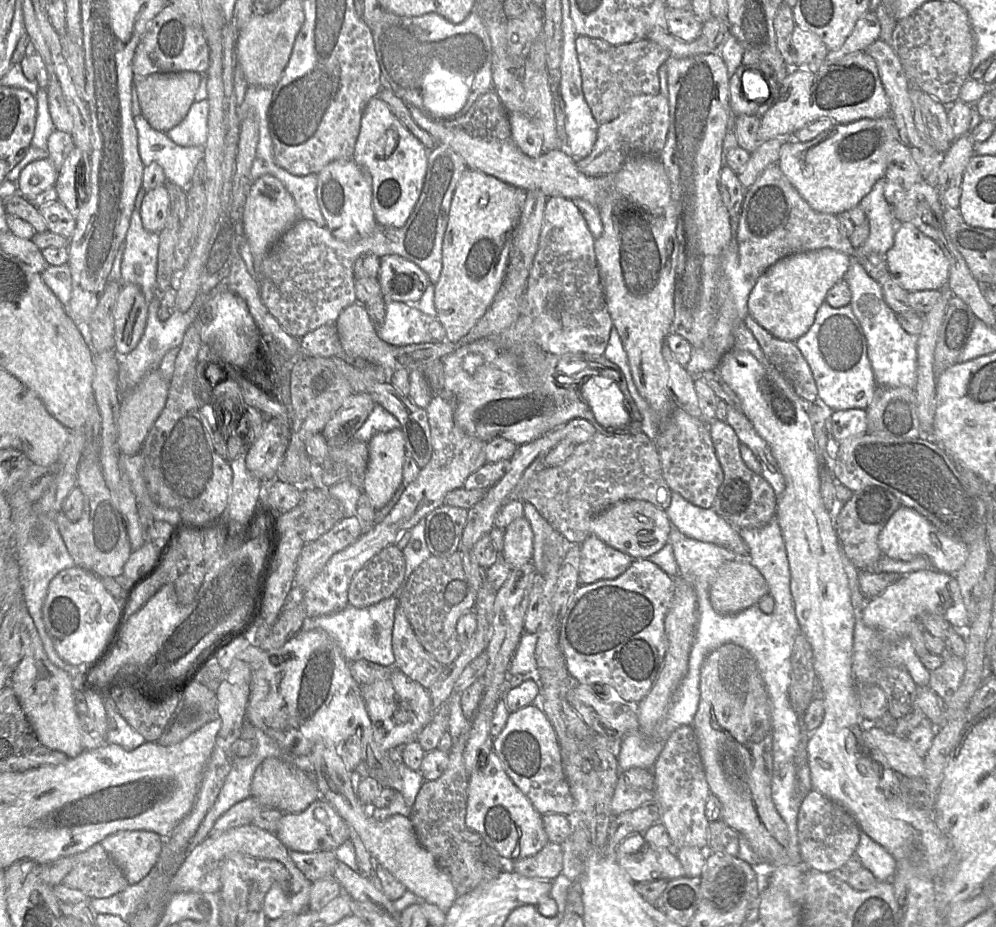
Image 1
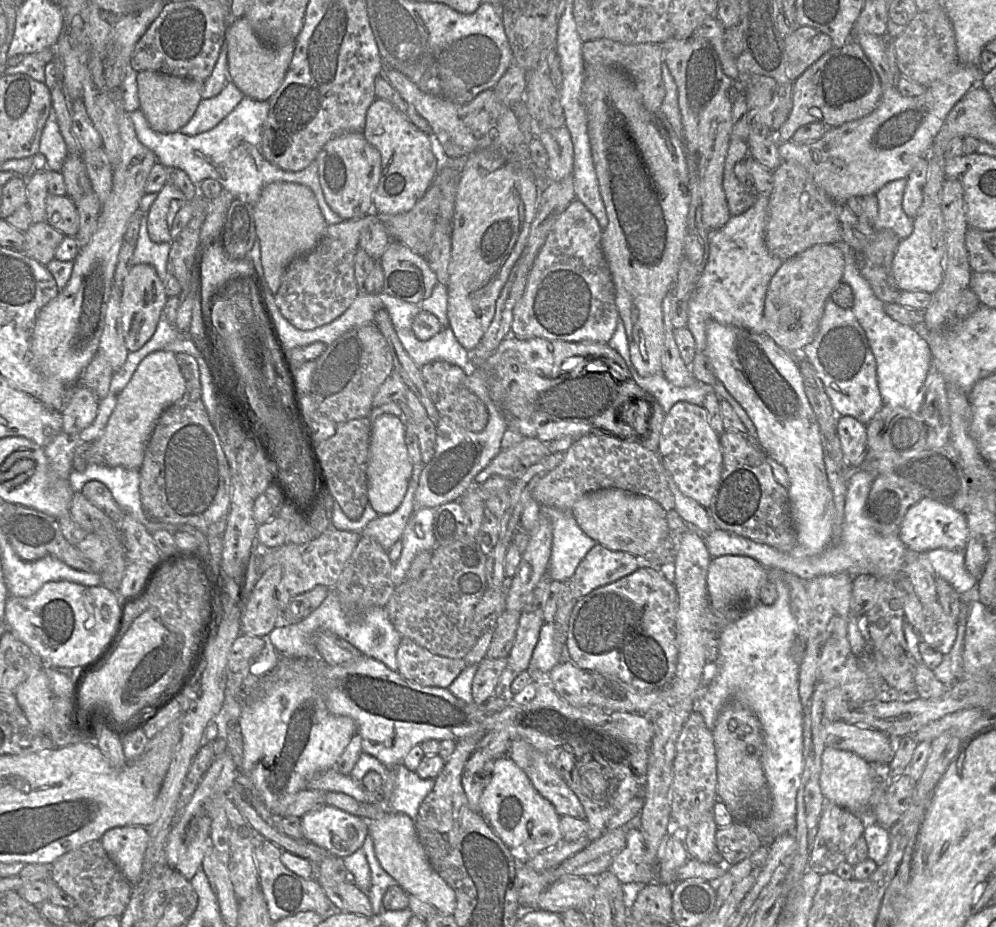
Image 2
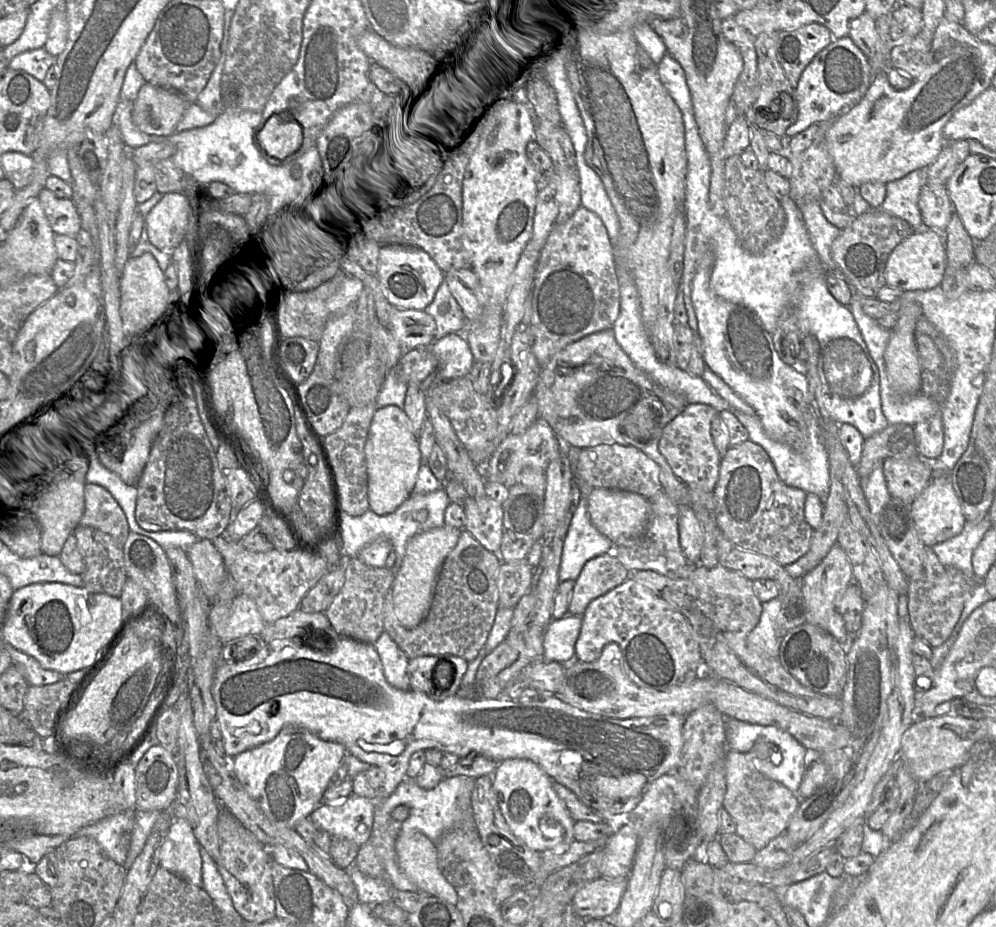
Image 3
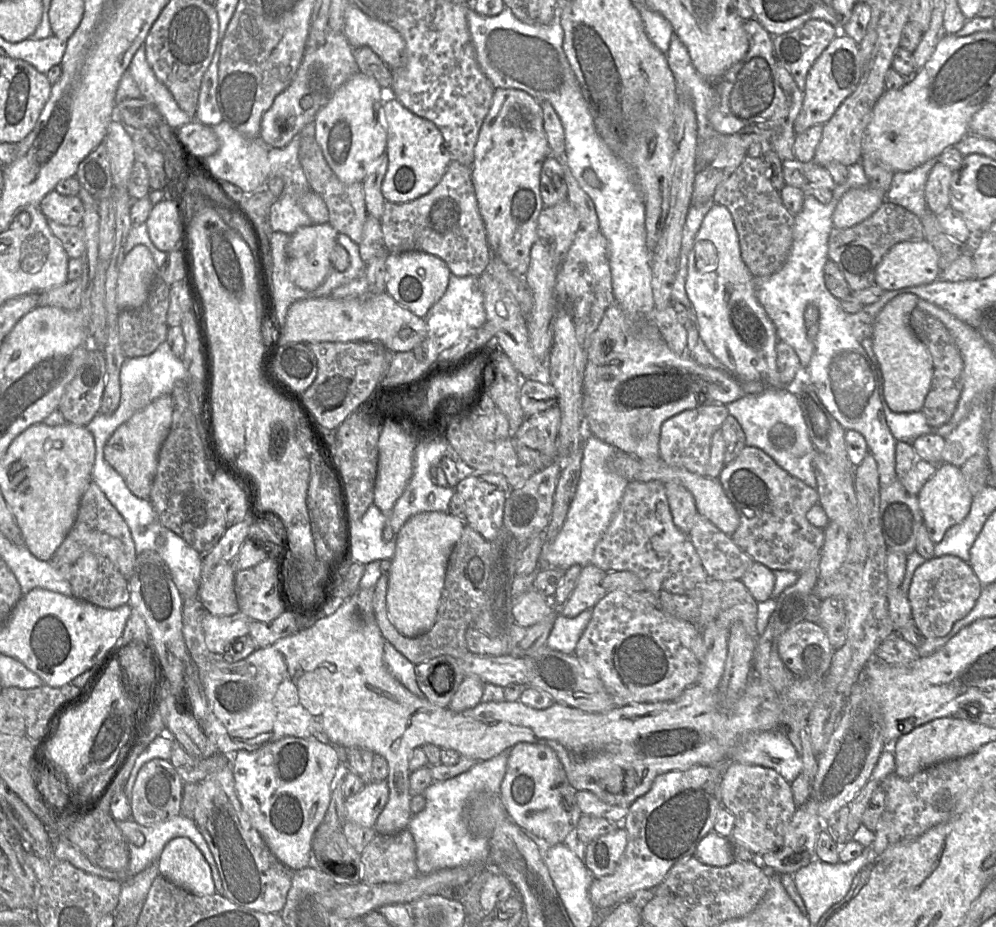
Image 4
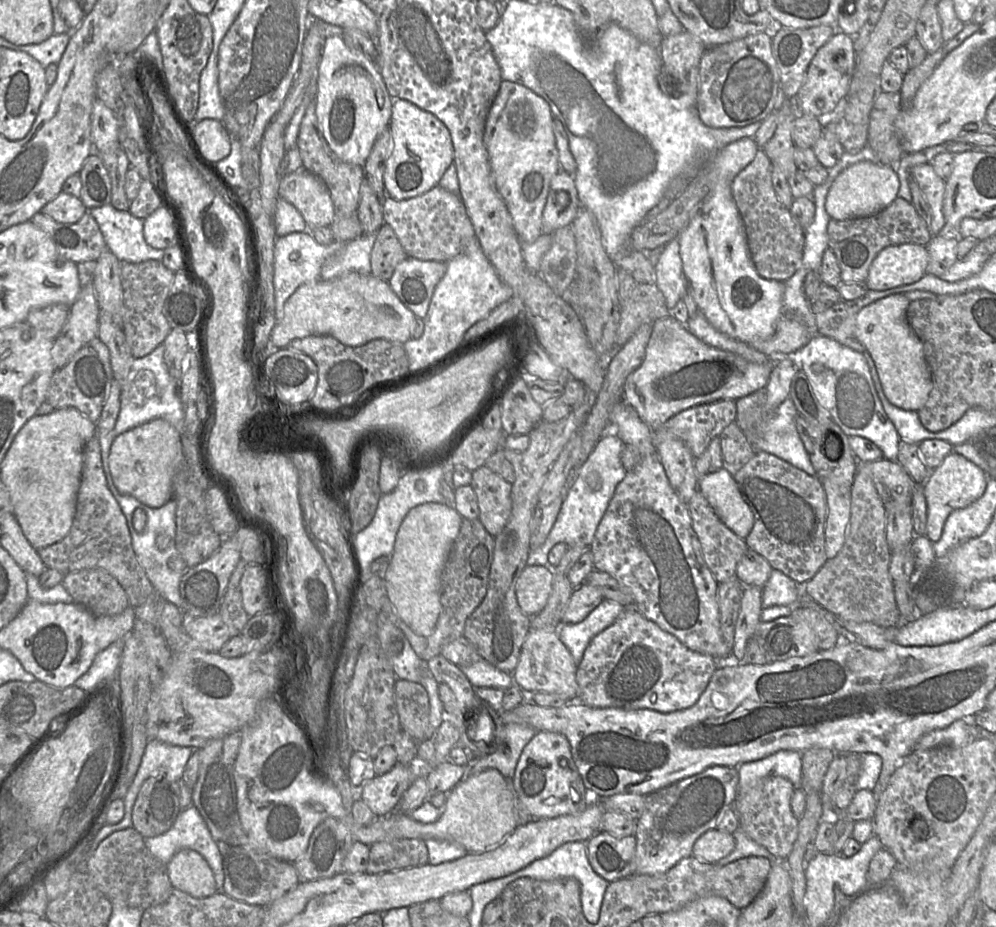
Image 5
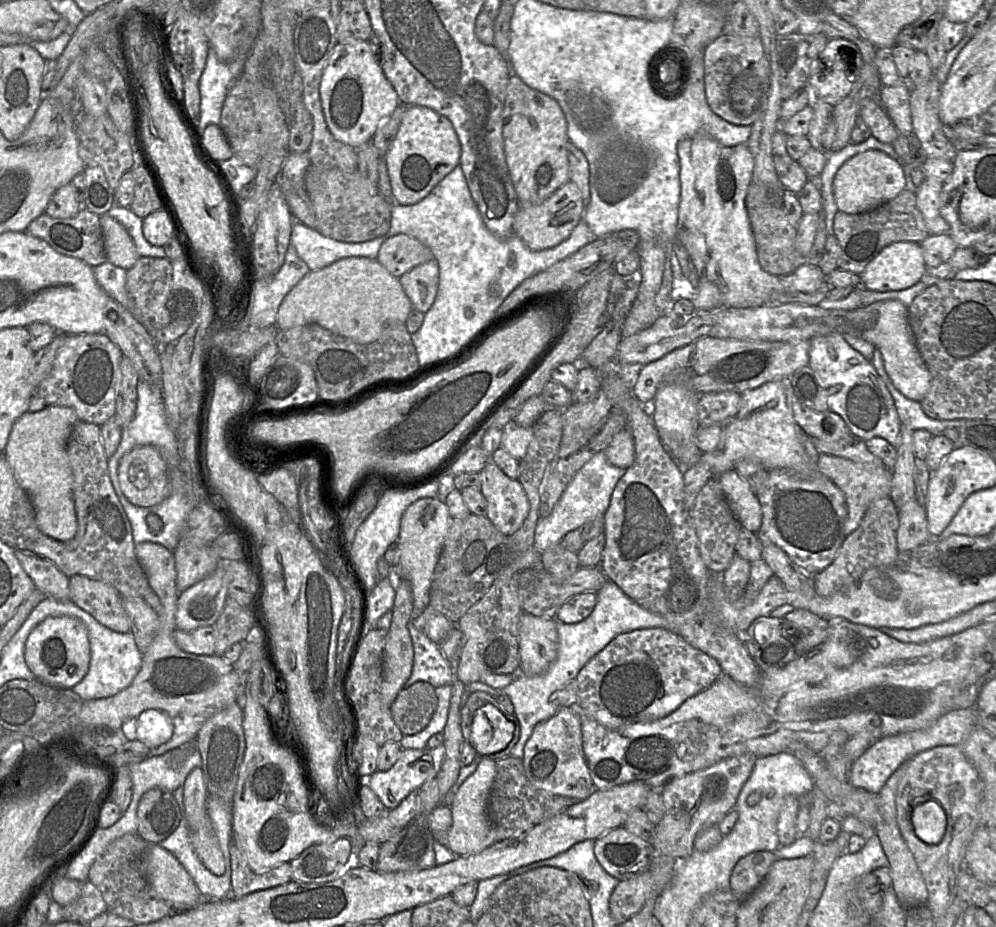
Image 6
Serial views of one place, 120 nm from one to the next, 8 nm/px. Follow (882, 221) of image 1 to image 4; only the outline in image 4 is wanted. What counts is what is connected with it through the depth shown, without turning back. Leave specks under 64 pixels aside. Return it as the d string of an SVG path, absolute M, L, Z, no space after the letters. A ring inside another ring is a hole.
M935 157L911 171L894 172L886 201L902 206L921 218L928 210L925 199L927 177L938 161L939 158Z

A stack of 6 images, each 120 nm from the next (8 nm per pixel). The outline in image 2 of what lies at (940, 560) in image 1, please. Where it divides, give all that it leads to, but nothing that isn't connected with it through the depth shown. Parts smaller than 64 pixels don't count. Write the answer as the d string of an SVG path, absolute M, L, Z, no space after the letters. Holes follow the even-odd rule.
M922 498L908 509L898 535L908 550L917 553L936 548L964 550L968 541L969 528L963 512L930 498Z

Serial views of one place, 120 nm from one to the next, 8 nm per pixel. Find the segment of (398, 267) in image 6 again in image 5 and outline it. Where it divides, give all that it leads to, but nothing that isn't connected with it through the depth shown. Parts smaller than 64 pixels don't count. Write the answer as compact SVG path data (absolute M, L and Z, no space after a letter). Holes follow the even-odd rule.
M383 224L376 233L376 241L371 252L371 274L389 281L397 265L407 257L392 227Z

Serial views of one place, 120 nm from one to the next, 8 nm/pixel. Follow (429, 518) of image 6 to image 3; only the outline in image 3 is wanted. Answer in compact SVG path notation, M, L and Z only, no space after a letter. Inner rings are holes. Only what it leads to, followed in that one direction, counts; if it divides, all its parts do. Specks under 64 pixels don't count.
M443 525L416 534L407 543L402 565L391 586L394 612L404 627L415 628L426 618L443 562L457 545L460 534L460 529Z

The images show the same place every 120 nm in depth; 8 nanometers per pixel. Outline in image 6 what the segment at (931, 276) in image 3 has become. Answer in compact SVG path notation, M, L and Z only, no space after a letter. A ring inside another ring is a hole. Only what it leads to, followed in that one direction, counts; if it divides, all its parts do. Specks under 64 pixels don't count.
M894 242L866 265L859 275L861 286L878 292L903 290L920 281L925 267L918 243Z

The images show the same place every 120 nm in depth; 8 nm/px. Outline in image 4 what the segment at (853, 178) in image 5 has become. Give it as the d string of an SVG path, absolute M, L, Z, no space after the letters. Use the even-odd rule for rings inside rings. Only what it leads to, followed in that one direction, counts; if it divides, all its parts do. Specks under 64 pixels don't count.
M870 186L847 190L838 200L832 215L833 227L850 228L870 217L886 200L886 194Z

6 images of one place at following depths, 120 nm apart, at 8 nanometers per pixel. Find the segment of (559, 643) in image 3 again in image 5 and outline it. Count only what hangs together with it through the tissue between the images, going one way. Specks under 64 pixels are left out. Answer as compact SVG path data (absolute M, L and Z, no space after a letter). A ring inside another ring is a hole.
M604 599L583 621L576 624L560 624L558 636L577 665L582 661L591 640L611 626L625 609L616 601Z

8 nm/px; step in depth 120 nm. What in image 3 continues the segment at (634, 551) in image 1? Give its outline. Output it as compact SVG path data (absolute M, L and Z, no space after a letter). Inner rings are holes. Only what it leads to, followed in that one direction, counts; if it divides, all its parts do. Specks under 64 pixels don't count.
M593 488L587 499L588 515L591 523L613 545L621 542L631 542L642 535L649 516L649 500L645 497L628 491Z

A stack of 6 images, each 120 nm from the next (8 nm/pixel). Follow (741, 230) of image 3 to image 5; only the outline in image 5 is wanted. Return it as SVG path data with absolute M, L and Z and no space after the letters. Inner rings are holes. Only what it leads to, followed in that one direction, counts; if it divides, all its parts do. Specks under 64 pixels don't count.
M758 150L753 161L734 178L731 191L747 235L751 258L759 275L785 281L800 267L805 244L804 230L778 199L772 184L772 163Z

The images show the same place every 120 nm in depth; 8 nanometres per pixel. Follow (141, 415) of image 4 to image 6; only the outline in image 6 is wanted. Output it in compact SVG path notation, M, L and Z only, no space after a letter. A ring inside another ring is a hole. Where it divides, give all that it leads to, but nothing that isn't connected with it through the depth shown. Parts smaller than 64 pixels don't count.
M150 445L135 447L120 459L118 480L121 491L135 506L159 504L170 493L166 462Z

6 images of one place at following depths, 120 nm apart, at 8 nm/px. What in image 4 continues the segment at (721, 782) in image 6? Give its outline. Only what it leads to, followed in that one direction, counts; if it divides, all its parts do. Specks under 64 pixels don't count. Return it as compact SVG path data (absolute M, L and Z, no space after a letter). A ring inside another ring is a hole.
M696 766L658 775L650 791L629 806L623 821L628 843L613 874L595 877L589 896L597 911L615 907L643 890L657 887L676 863L694 856L698 843L715 823L722 807L720 784L723 775L716 767Z

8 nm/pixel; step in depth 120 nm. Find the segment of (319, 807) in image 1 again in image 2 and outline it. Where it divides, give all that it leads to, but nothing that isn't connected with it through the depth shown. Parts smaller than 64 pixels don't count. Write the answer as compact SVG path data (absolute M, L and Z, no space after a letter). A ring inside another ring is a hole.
M325 804L301 817L305 840L346 857L362 848L368 835L367 820Z

